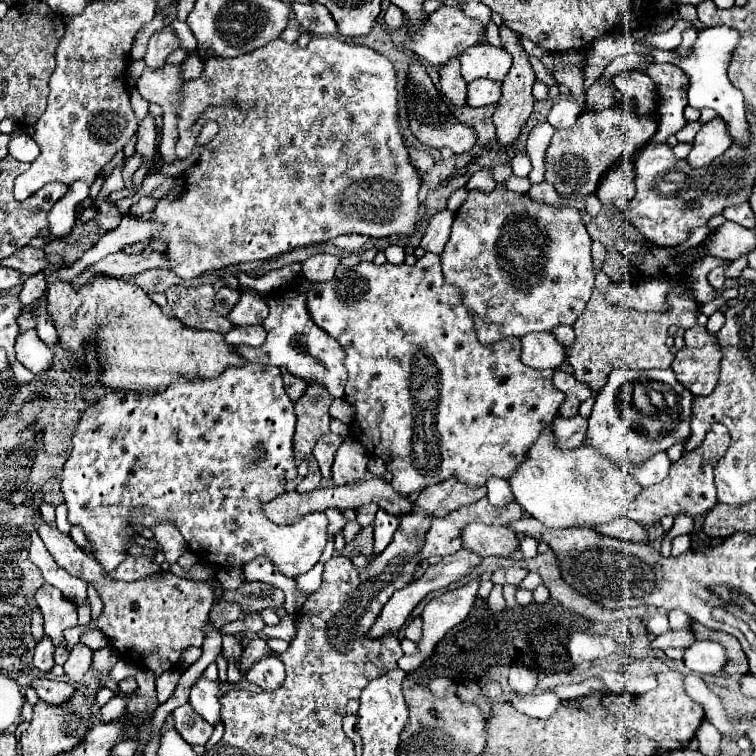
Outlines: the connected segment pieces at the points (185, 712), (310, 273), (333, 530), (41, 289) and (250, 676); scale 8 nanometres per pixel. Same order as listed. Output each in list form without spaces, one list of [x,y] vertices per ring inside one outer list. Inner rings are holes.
[[[189,703],[177,707],[173,711],[173,719],[175,719],[175,729],[177,733],[189,743],[189,745],[205,745],[213,733],[213,727],[201,719]]]
[[[317,253],[317,255],[311,255],[301,267],[301,273],[307,281],[313,281],[313,283],[325,283],[325,281],[331,281],[331,277],[335,275],[335,269],[339,265],[339,257],[335,255],[327,255],[327,253]]]
[[[327,509],[327,521],[329,521],[329,525],[327,525],[327,531],[329,531],[329,537],[335,537],[341,529],[343,529],[343,525],[345,525],[345,519],[343,519],[343,513],[339,511],[339,509]]]
[[[39,271],[37,275],[31,275],[31,277],[25,281],[23,291],[21,291],[21,295],[19,295],[19,299],[21,299],[23,307],[33,305],[33,303],[35,303],[35,301],[45,293],[45,289],[47,289],[45,273],[43,273],[43,271]]]
[[[265,657],[251,667],[245,677],[249,683],[259,685],[263,691],[277,691],[285,681],[285,667],[277,657]]]

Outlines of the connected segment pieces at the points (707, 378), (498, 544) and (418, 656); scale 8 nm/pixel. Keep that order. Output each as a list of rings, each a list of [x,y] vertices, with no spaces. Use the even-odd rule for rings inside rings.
[[[695,325],[685,331],[685,345],[685,349],[675,353],[671,369],[679,383],[683,383],[691,393],[709,395],[715,389],[721,359],[719,347],[715,347],[715,335],[709,335],[703,325]]]
[[[471,523],[463,529],[463,547],[481,557],[509,557],[517,551],[517,535],[509,527]]]
[[[471,579],[461,589],[447,591],[427,603],[427,607],[421,613],[423,635],[417,641],[417,653],[403,655],[399,659],[399,669],[403,669],[405,673],[411,673],[425,659],[433,655],[435,645],[443,639],[443,635],[469,615],[477,595],[477,587],[479,587],[479,579]]]

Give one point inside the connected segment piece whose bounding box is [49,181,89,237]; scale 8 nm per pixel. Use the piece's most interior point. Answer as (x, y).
(61, 218)

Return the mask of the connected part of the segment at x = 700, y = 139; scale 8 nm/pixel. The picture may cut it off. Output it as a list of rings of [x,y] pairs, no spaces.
[[[721,117],[705,123],[695,137],[693,149],[687,157],[691,167],[705,167],[717,155],[721,155],[731,145],[731,135],[727,133],[727,123]]]

